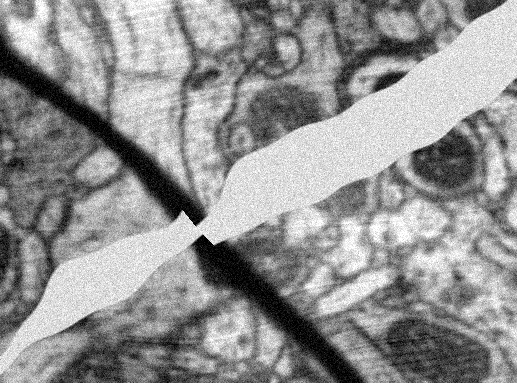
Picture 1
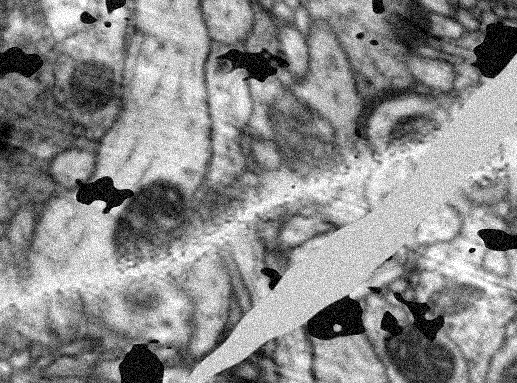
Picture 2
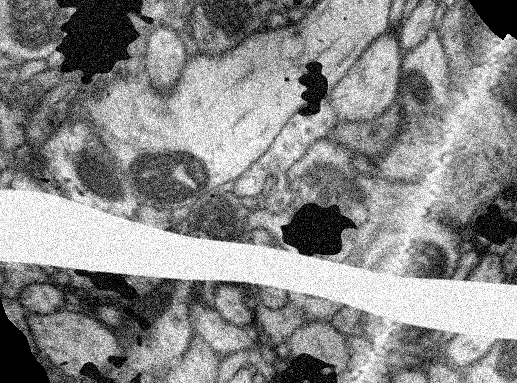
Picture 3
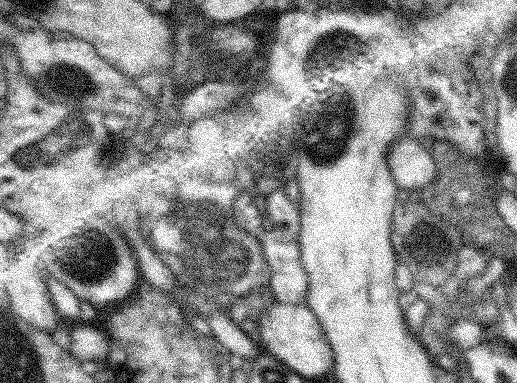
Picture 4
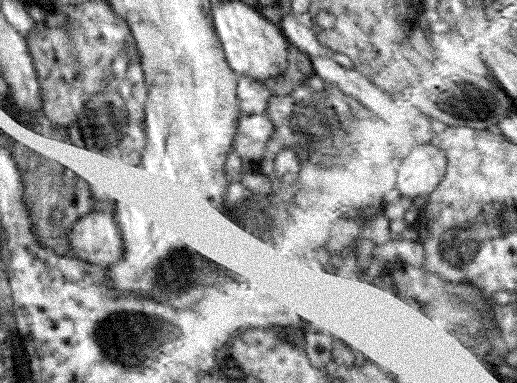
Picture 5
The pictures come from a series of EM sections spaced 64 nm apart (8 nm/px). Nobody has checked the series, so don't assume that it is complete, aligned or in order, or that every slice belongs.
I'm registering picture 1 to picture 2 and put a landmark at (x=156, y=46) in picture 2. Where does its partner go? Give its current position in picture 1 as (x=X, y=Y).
(x=137, y=78)

